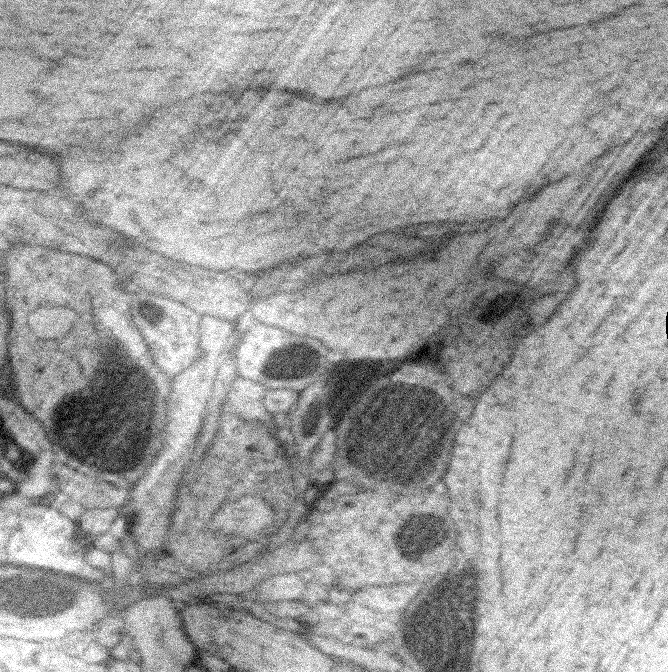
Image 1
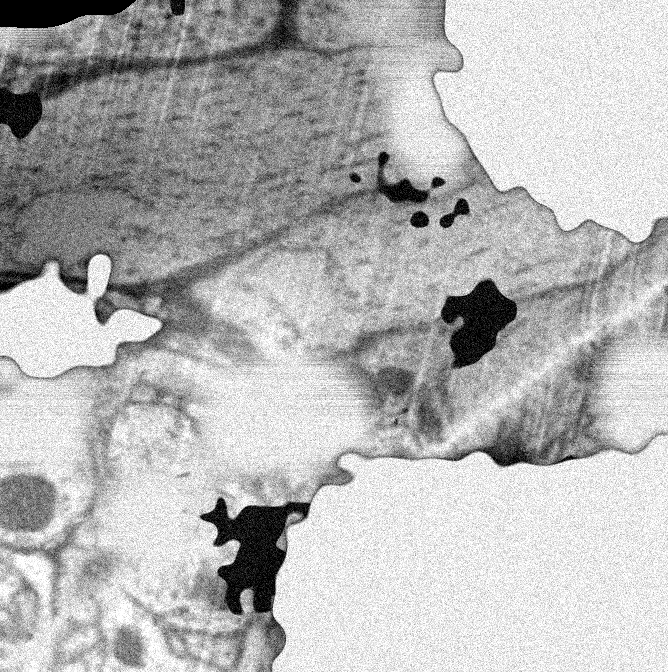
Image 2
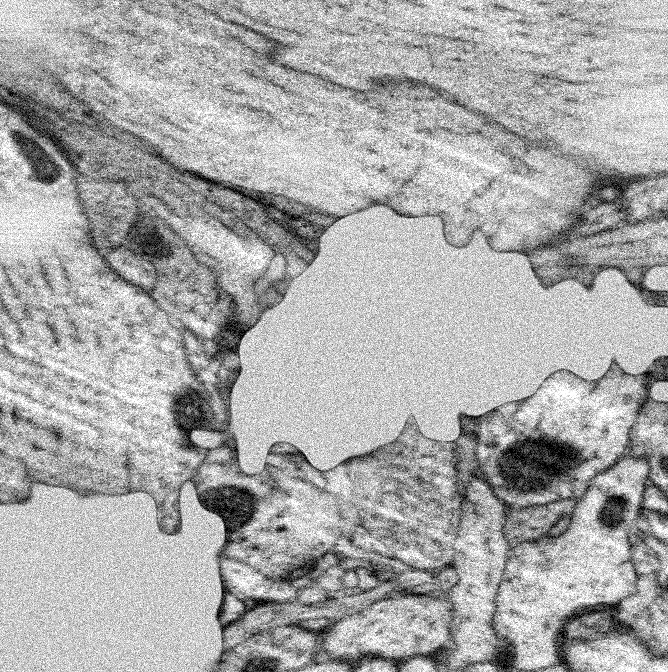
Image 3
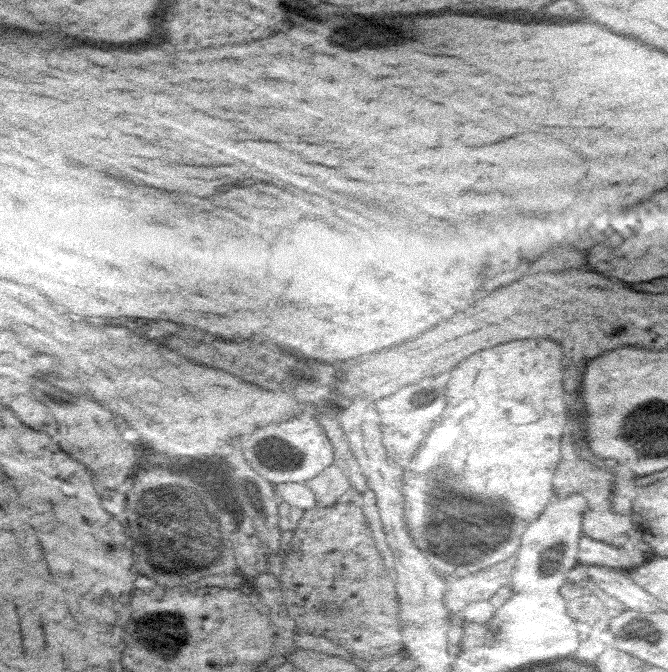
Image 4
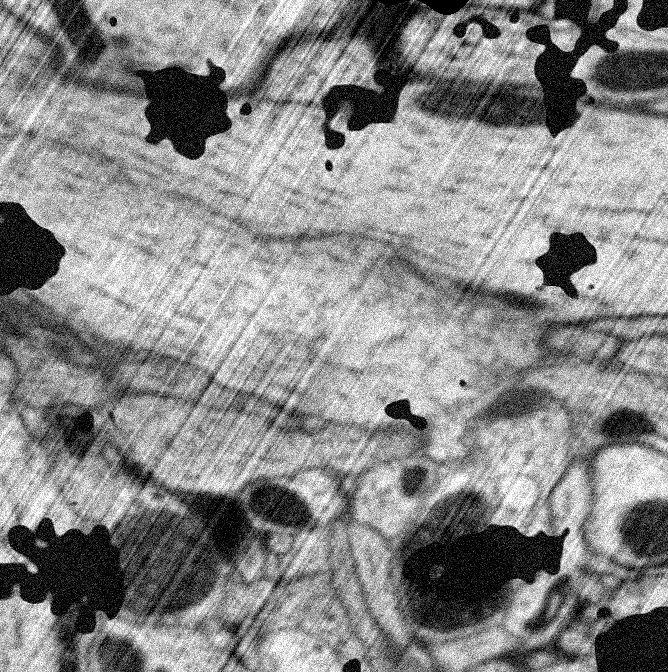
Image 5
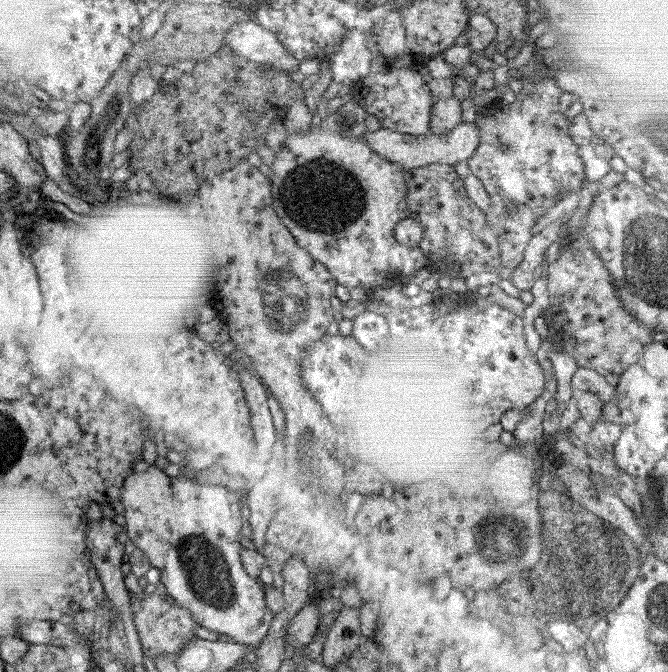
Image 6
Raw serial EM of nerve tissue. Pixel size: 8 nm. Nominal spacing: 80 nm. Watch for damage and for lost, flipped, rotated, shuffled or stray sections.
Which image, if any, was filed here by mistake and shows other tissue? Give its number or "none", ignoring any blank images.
6

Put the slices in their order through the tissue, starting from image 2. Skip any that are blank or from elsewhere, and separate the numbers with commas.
2, 3, 4, 1, 5

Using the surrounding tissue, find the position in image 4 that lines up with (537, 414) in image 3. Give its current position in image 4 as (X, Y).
(454, 487)

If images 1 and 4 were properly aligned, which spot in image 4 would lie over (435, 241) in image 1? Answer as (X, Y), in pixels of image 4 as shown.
(137, 340)

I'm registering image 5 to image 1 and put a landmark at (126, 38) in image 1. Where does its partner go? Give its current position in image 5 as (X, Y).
(475, 201)

